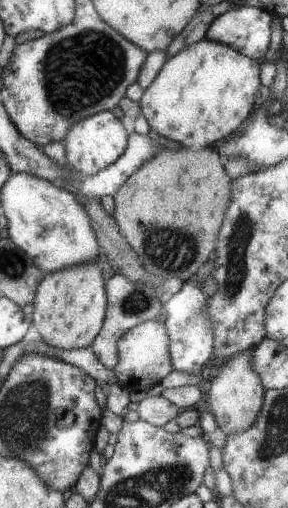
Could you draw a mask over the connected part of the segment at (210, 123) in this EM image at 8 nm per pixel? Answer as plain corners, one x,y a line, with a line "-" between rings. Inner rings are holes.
202,38
187,45
168,58
152,83
146,89
137,104
150,129
162,137
180,143
184,148
197,150
234,133
248,117
254,104
254,93
258,87
259,63
238,53
232,47

